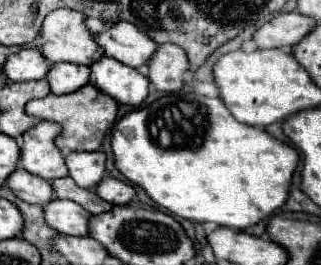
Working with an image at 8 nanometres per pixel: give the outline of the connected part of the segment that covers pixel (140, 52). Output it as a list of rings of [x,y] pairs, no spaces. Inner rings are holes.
[[[127,21],[113,23],[107,31],[97,33],[95,39],[107,57],[113,57],[135,69],[147,65],[157,49],[157,43],[153,43],[147,35],[143,35]]]

